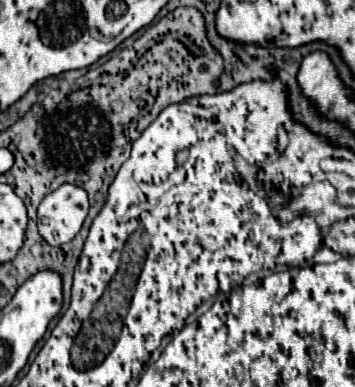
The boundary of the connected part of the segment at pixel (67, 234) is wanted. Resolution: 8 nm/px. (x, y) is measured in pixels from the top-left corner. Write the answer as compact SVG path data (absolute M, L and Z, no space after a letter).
M63 184L47 194L37 208L37 228L49 246L61 246L75 238L89 212L85 190Z

